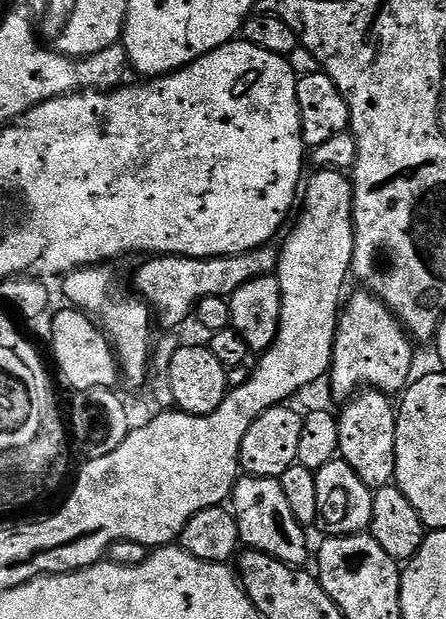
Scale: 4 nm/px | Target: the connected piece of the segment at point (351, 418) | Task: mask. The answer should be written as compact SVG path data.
M361 390L356 393L344 405L345 408L342 410L342 412L339 412L339 415L337 416L337 425L339 426L339 446L337 447L340 459L343 459L347 462L347 466L351 466L351 470L355 470L355 474L359 474L359 478L362 480L364 484L371 490L376 490L379 488L387 488L390 487L394 483L395 477L397 475L397 455L395 454L395 438L397 437L397 408L395 407L394 401L393 404L388 395L383 392L379 392L376 390Z

